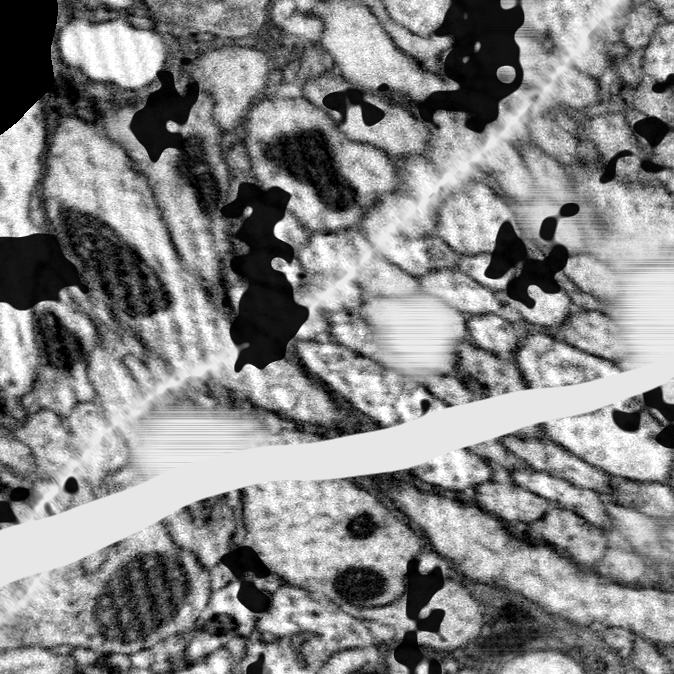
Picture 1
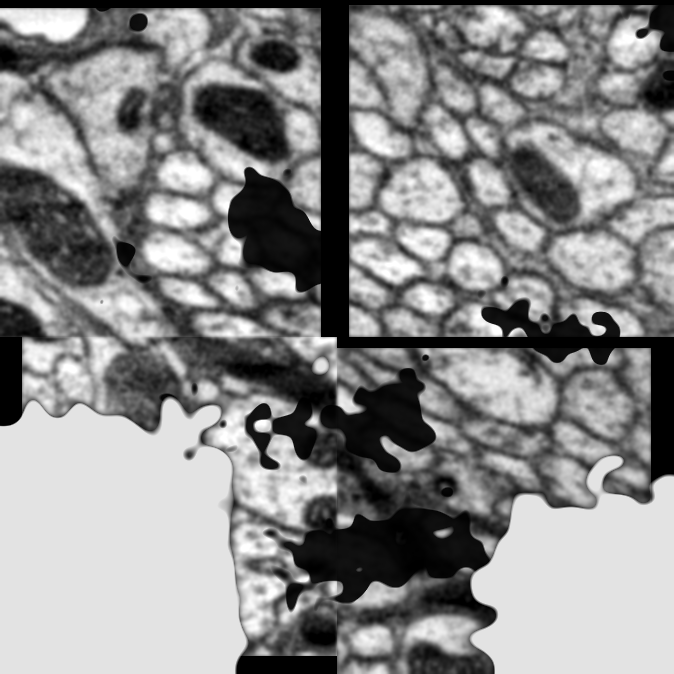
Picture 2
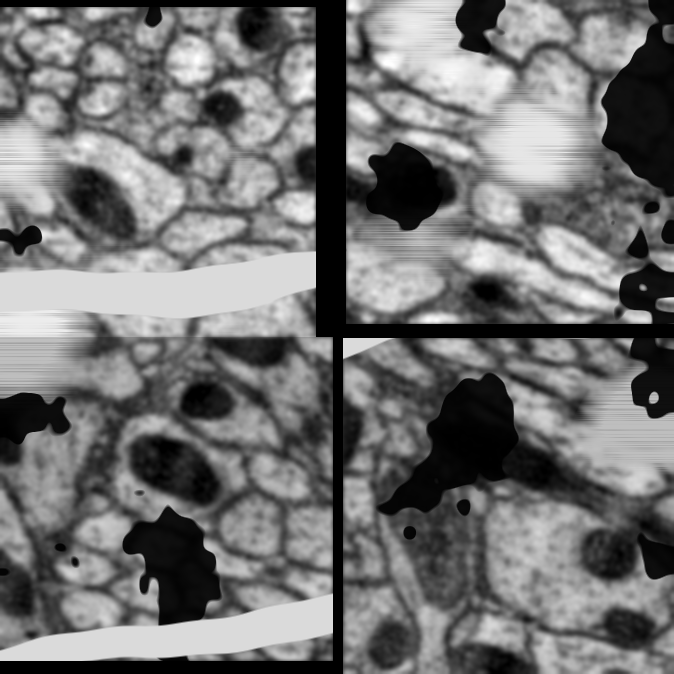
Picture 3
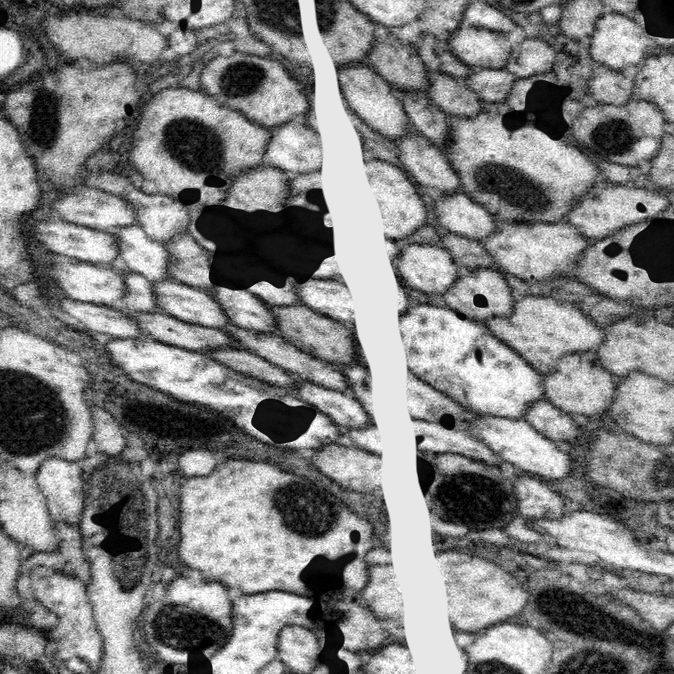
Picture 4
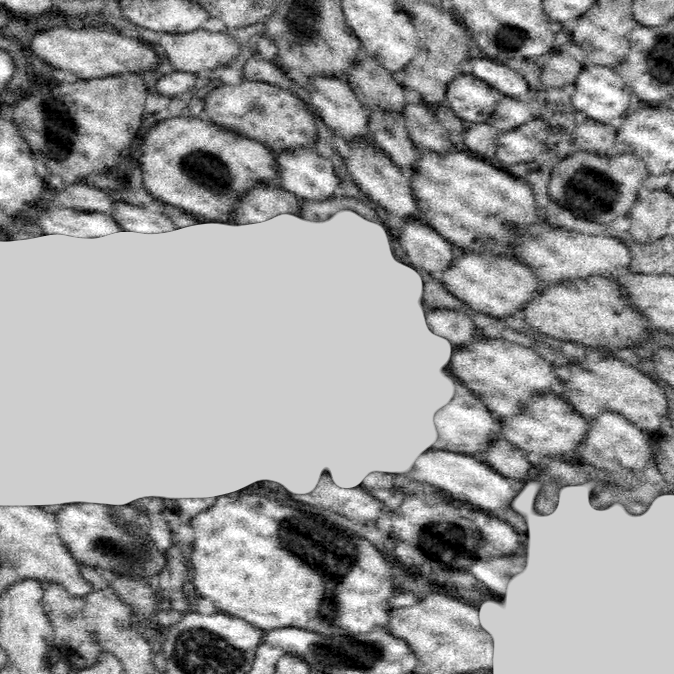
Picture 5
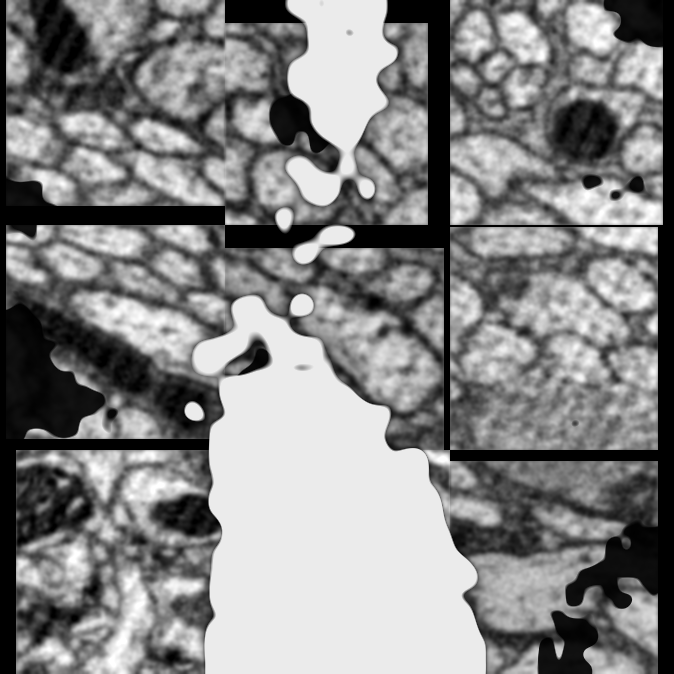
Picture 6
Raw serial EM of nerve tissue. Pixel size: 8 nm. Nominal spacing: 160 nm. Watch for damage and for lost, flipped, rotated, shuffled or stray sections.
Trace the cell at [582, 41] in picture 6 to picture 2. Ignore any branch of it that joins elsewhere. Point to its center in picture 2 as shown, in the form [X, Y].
[634, 43]

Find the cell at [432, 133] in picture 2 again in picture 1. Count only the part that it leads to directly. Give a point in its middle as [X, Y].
[515, 179]

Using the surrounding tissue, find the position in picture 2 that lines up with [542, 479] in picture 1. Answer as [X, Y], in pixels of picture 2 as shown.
[451, 438]

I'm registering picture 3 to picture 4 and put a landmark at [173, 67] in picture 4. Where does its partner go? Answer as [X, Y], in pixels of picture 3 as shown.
[127, 382]

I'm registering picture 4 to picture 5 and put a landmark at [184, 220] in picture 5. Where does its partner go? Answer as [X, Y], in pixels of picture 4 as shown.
[157, 189]

